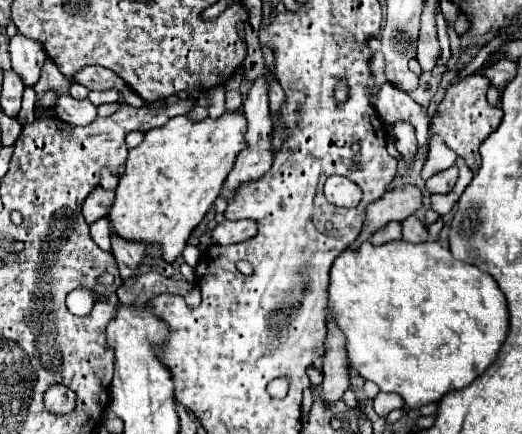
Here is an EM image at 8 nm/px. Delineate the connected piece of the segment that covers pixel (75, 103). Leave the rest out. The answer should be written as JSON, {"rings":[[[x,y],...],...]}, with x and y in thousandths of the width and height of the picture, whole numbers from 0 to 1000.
{"rings":[[[113,212],[109,217],[109,240],[102,244],[109,272],[140,286],[163,286],[174,281],[186,267],[186,249],[170,230],[140,230],[132,212]]]}

